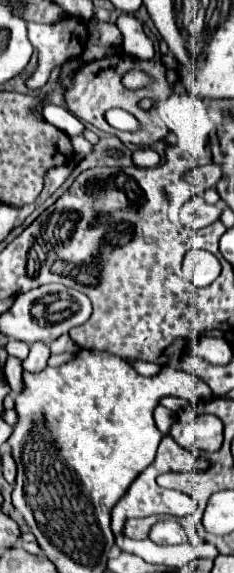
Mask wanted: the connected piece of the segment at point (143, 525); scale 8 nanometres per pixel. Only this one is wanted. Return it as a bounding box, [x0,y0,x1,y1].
[124,516,164,540]

